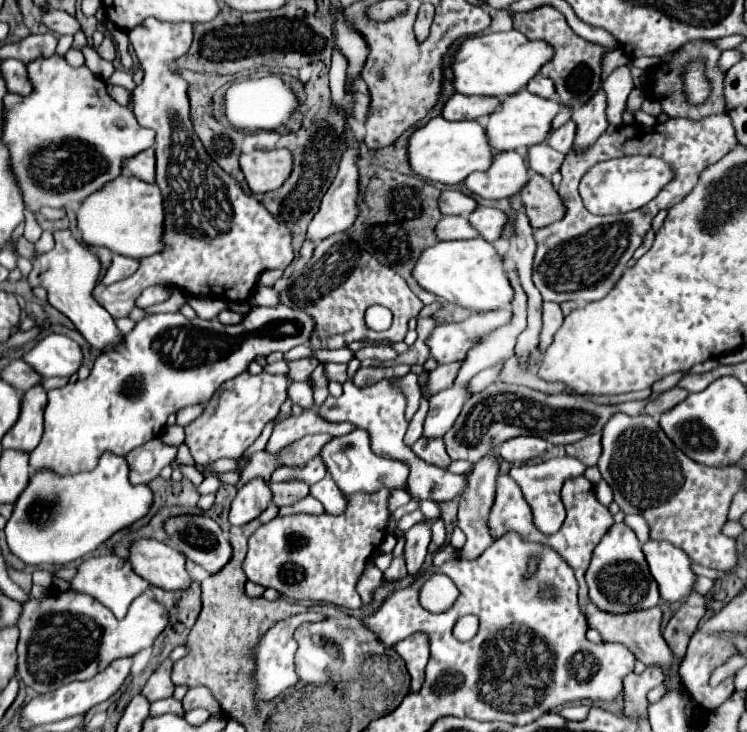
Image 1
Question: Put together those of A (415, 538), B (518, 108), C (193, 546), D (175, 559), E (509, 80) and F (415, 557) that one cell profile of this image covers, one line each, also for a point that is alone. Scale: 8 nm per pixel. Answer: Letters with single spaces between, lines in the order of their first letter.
A F
B
C
D
E

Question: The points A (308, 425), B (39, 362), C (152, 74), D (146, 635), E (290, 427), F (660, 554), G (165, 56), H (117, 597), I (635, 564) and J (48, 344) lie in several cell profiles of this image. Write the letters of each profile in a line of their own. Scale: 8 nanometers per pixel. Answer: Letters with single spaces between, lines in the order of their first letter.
A E
B J
C G
D
F
H
I

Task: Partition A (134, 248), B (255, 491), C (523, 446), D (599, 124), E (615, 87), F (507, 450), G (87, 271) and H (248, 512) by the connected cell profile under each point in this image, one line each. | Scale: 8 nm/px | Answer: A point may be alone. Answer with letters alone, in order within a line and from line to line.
A
B H
C F
D
E
G

